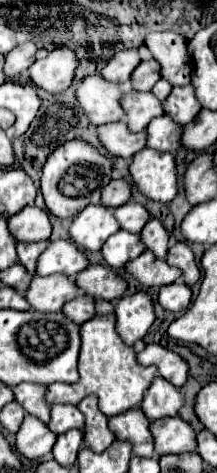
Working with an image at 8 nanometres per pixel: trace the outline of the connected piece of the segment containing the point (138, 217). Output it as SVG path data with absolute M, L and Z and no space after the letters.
M128 201L120 207L116 207L114 217L118 219L120 229L130 231L130 233L140 233L142 227L146 225L146 221L150 219L148 211L140 203L134 203L134 201Z

